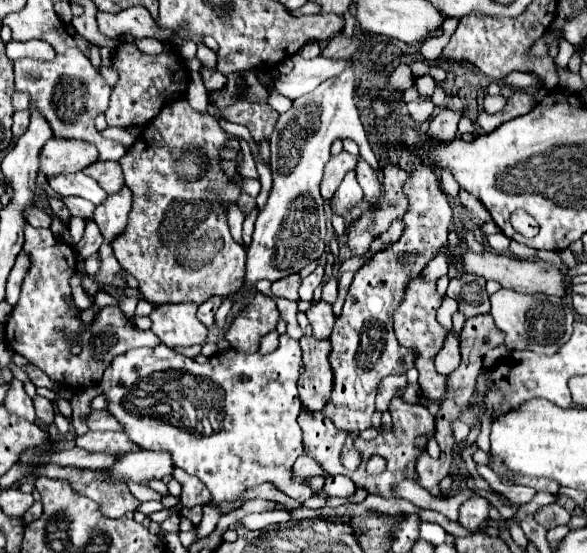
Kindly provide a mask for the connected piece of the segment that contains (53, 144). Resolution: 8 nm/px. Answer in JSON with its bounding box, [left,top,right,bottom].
[40,138,96,178]

